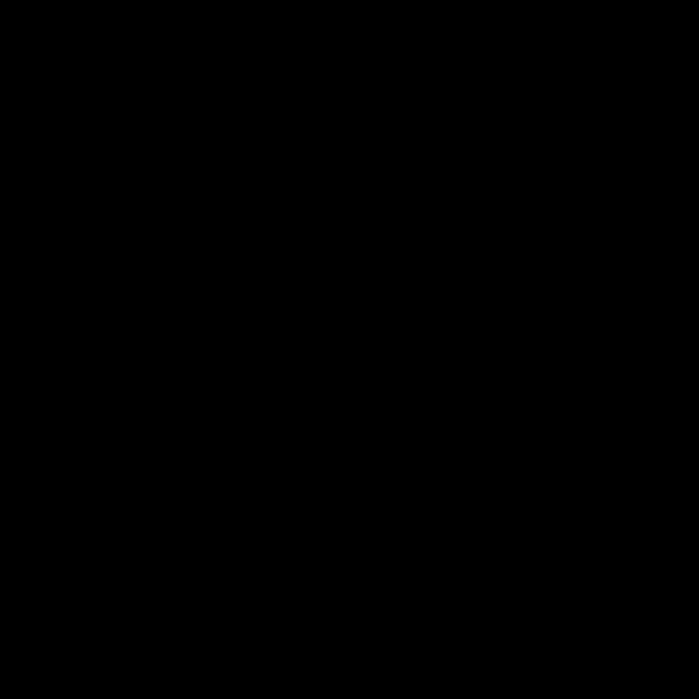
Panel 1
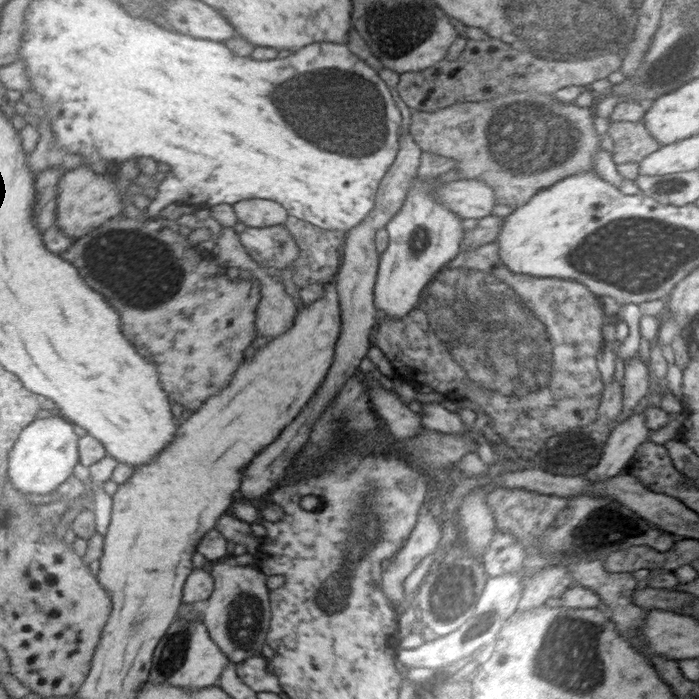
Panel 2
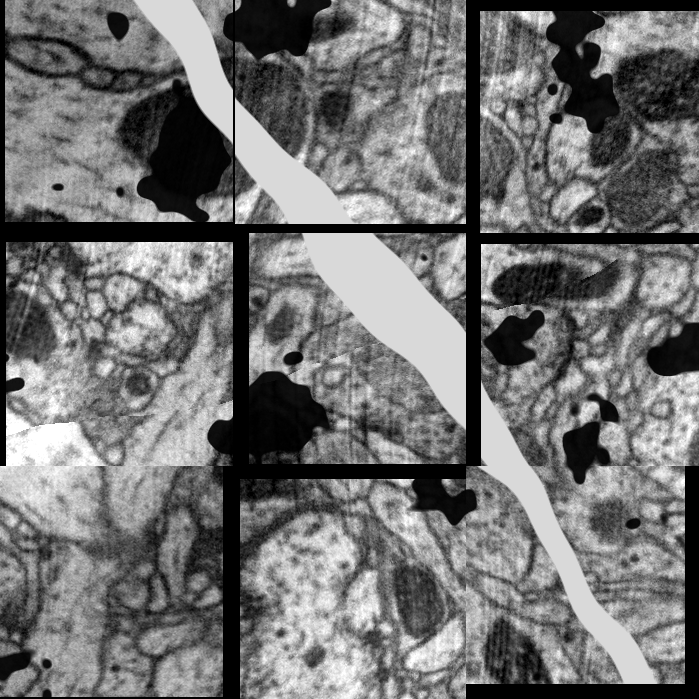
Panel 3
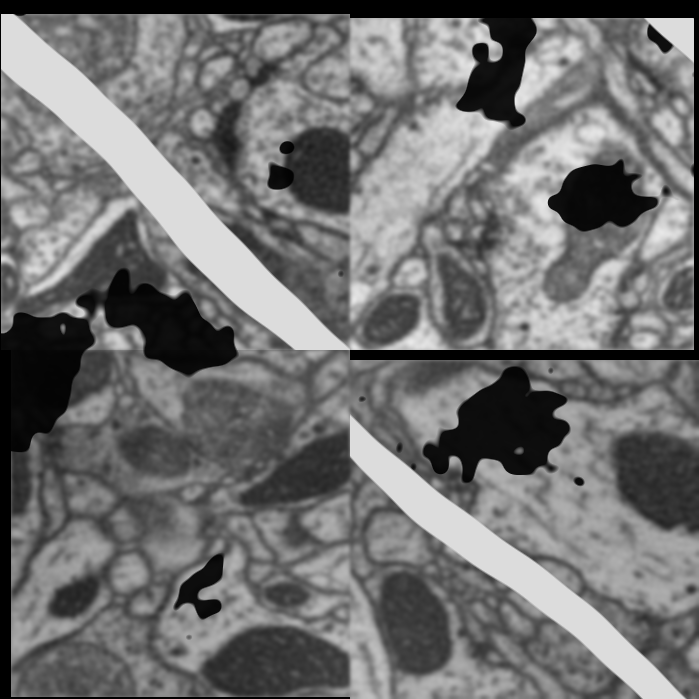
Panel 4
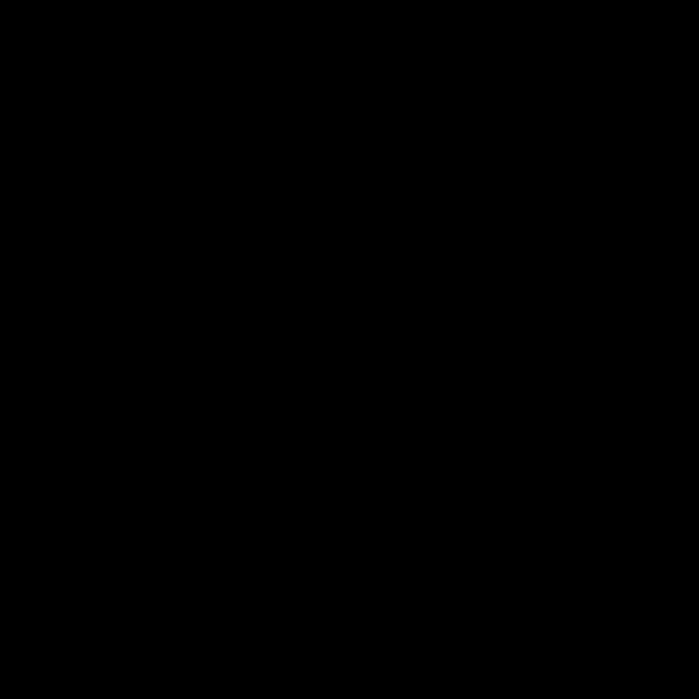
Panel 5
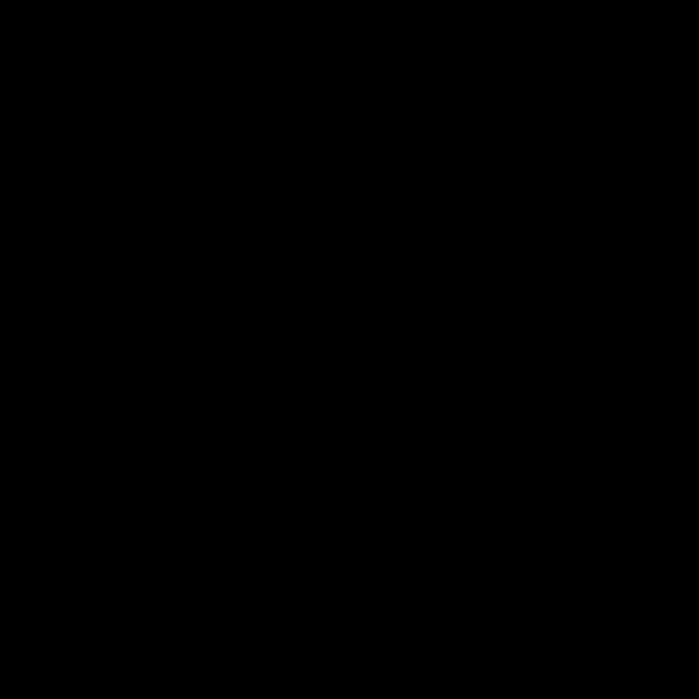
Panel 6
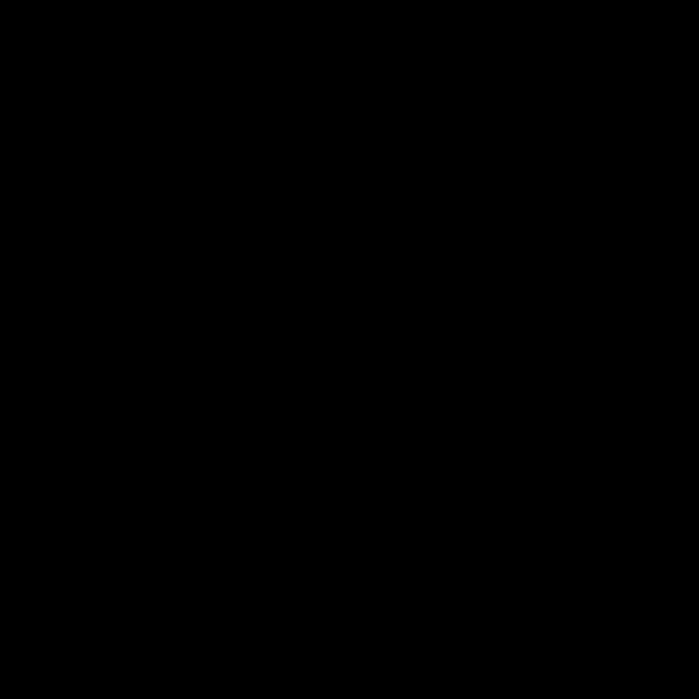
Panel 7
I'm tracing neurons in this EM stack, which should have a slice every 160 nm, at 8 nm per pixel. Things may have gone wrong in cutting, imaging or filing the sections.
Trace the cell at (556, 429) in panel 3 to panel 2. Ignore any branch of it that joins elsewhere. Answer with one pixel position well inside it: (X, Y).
(635, 384)

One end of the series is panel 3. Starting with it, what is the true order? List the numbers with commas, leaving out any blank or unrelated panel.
3, 2, 4

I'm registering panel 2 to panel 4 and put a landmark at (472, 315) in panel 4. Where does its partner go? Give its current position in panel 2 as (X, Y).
(249, 619)

